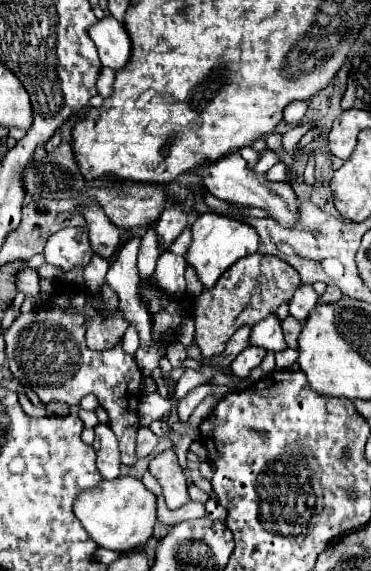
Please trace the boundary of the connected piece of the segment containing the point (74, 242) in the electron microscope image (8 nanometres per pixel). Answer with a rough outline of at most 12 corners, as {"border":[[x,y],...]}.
{"border":[[63,228],[47,240],[49,264],[87,266],[93,250],[85,228]]}

